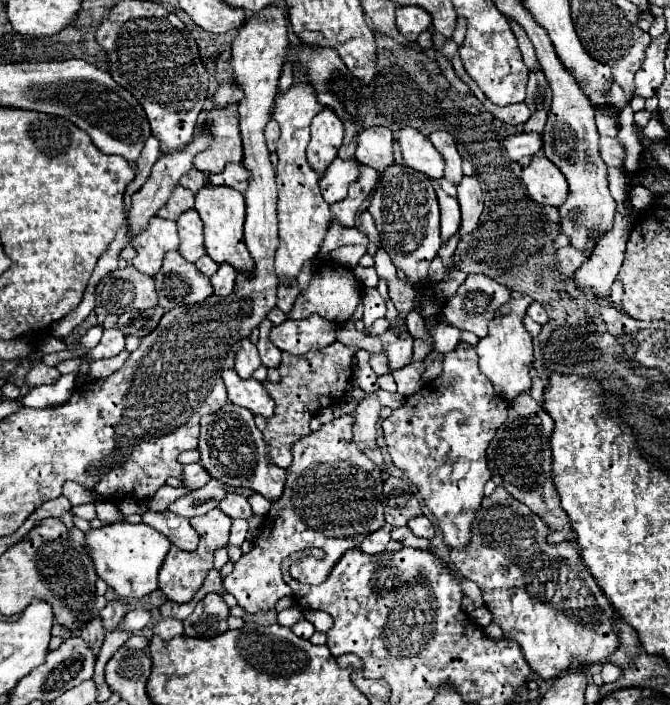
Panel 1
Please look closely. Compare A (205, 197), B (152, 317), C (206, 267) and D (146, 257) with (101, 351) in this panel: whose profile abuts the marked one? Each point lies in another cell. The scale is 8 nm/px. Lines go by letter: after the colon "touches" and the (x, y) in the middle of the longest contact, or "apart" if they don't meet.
A: apart
B: touches (121, 331)
C: apart
D: apart

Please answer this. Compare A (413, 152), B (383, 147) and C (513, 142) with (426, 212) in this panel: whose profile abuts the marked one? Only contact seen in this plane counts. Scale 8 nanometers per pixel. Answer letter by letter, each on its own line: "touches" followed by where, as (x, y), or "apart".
A: touches (419, 171)
B: touches (386, 169)
C: apart

